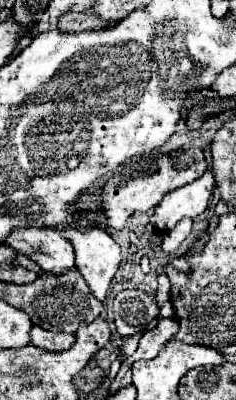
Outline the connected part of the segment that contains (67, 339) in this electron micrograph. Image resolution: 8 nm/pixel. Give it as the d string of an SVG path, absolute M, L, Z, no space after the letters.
M32 326L30 342L34 346L58 352L58 350L68 350L74 344L74 334L54 334L54 332L42 330L40 326Z

